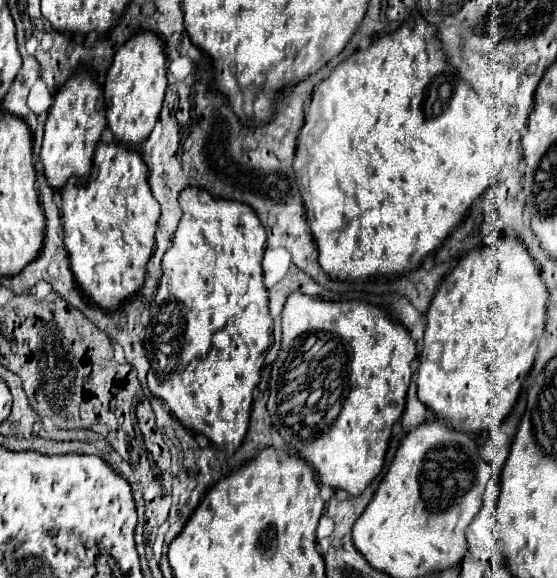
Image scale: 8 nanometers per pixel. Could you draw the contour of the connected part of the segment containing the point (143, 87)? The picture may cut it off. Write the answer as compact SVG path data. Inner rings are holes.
M140 32L116 52L104 82L104 108L108 128L120 144L138 148L150 136L162 110L166 84L166 54L156 34Z

